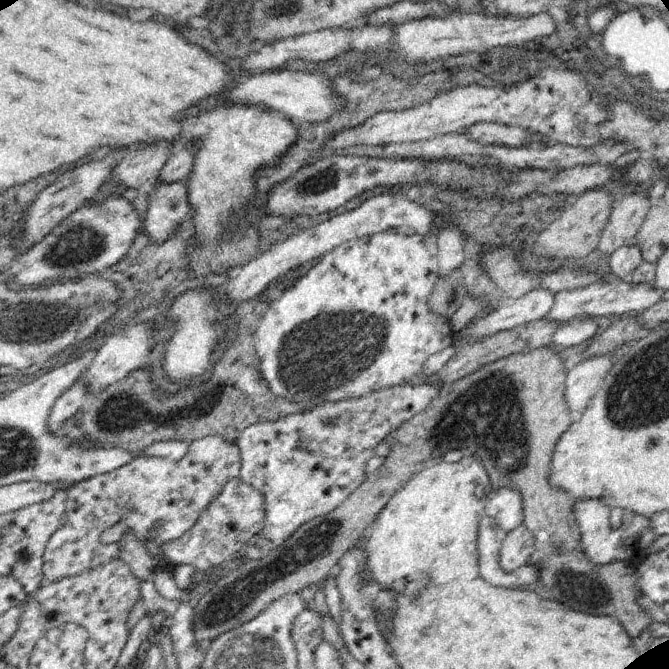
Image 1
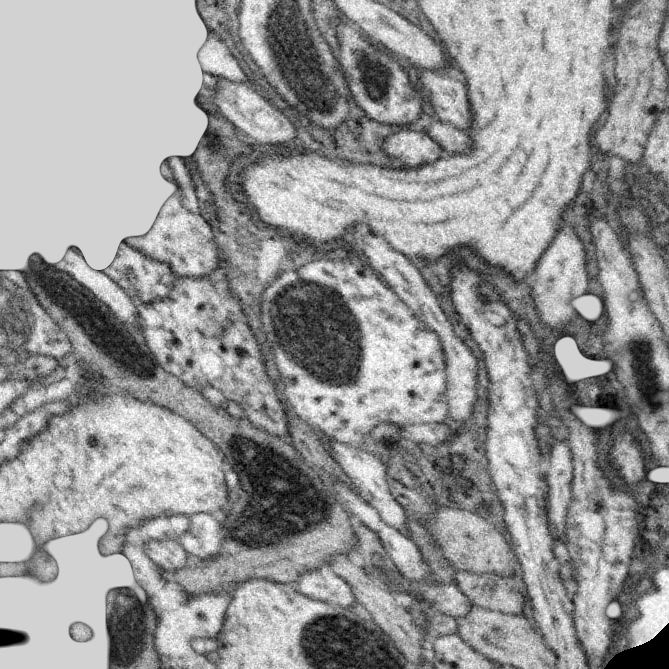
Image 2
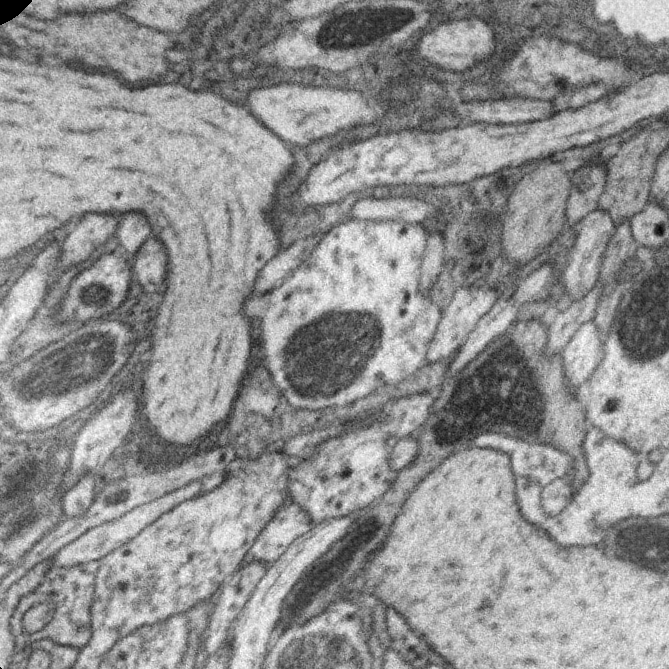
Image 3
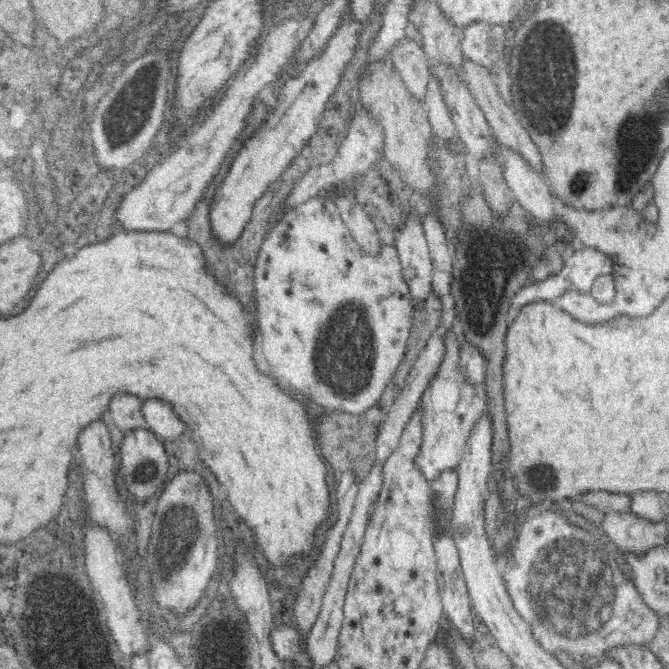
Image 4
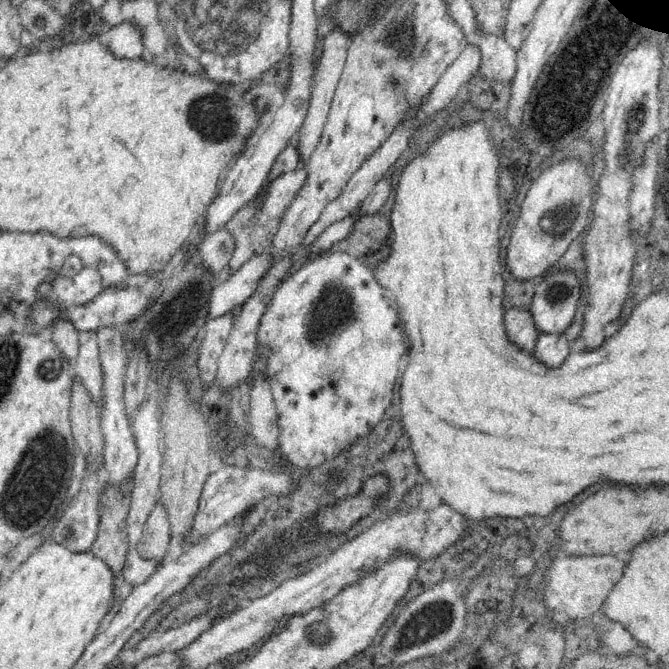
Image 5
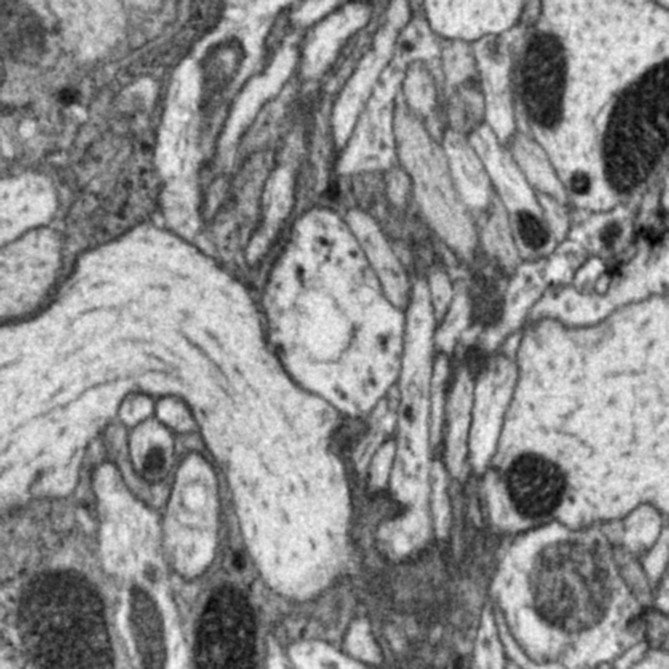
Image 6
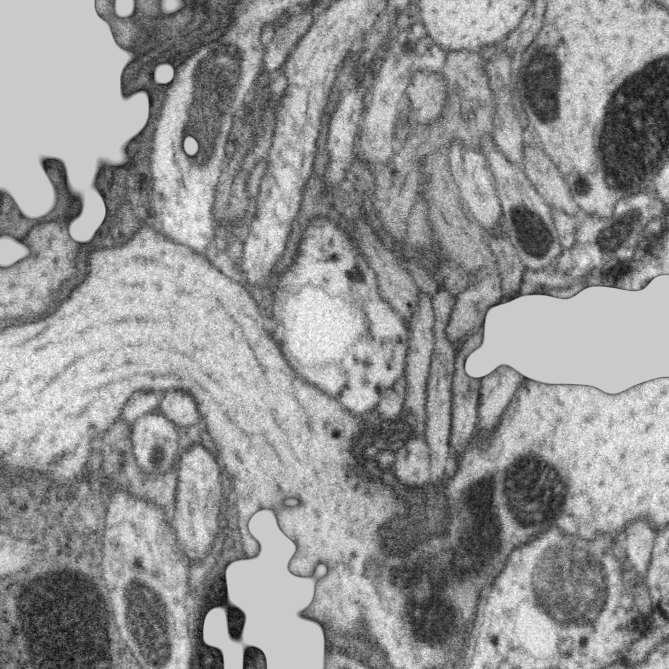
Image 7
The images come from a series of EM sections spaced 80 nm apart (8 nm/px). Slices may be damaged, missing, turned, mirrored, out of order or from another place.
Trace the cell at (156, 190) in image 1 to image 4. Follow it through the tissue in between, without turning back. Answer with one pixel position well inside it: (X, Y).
(161, 419)

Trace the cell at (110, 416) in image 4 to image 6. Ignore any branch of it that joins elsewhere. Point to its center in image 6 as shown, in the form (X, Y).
(138, 407)

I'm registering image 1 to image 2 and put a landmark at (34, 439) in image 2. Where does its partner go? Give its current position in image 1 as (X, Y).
(379, 650)

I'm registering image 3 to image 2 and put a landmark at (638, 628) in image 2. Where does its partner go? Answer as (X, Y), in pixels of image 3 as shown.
(625, 29)

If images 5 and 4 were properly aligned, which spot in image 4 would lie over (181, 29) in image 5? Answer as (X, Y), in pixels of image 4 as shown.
(601, 548)

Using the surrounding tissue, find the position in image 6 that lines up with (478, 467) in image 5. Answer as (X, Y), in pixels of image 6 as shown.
(149, 274)

